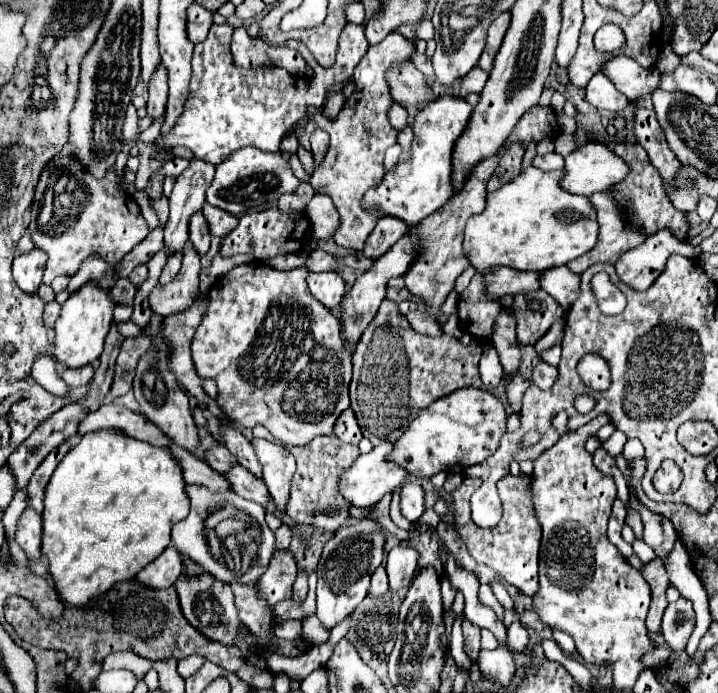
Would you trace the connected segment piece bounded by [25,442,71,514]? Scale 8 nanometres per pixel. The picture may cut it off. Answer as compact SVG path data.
M69 442L61 444L59 448L55 448L55 450L43 460L43 464L35 470L35 474L31 476L25 492L27 492L27 504L29 504L31 508L35 508L35 512L41 512L41 514L43 514L45 486L49 484L51 474L55 472L55 468L57 468L57 464L63 460L63 456L69 452L69 448L71 448Z

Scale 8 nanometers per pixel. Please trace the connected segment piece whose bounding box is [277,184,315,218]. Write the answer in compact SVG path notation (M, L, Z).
M301 184L295 194L285 194L285 196L281 196L279 202L277 202L277 208L279 208L283 214L287 214L289 218L293 218L295 214L303 214L303 212L305 212L305 208L307 208L309 200L313 198L313 194L315 194L315 192L313 192L313 188L311 188L309 184Z

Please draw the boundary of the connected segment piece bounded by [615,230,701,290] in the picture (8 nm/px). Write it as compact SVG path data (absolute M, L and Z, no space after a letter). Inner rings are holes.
M659 230L651 234L641 246L629 250L617 264L617 276L635 290L647 290L665 270L665 264L671 254L681 254L691 258L693 254L701 254L699 246L689 246L679 242L671 232Z

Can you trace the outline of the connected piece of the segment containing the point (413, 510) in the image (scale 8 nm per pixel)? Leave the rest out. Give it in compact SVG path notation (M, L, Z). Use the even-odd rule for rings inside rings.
M405 482L401 488L401 514L415 522L425 510L425 500L423 500L423 488L413 482Z

